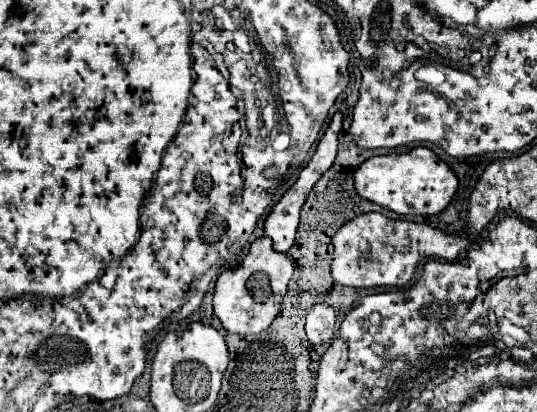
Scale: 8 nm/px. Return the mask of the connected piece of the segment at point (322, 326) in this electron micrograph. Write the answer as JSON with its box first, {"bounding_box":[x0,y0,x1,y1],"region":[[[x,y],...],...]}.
{"bounding_box":[306,304,336,344],"region":[[[314,304],[306,318],[306,334],[312,344],[324,344],[332,340],[336,324],[336,314],[328,304]]]}

